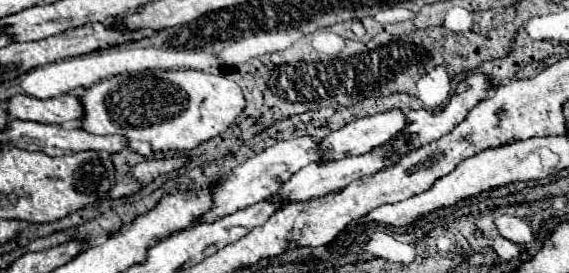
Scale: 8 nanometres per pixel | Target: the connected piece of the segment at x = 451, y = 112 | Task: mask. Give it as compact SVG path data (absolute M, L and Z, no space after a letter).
M472 71L464 81L458 83L456 93L450 97L448 105L444 105L438 111L430 111L430 109L412 109L408 113L408 125L404 127L404 131L396 137L396 147L400 151L412 151L418 149L426 143L432 143L434 139L440 139L442 135L450 133L458 123L462 123L462 119L466 119L466 115L470 113L470 107L476 107L482 99L486 99L486 95L490 93L490 79L486 79L486 75L482 75L480 71Z

